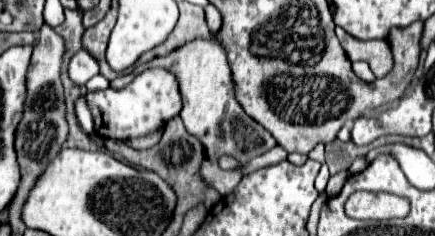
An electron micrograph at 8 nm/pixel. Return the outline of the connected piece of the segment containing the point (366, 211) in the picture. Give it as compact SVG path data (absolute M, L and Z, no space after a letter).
M354 192L346 202L346 214L358 220L390 220L402 218L410 210L404 198L392 194Z

